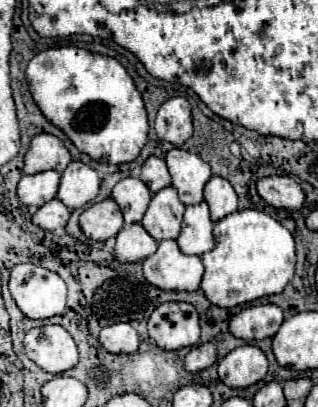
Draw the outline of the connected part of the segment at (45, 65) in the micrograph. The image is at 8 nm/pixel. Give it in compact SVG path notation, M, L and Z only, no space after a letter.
M74 45L52 47L30 59L26 79L44 117L60 127L82 153L112 165L130 163L140 155L150 129L148 113L142 93L114 57Z

